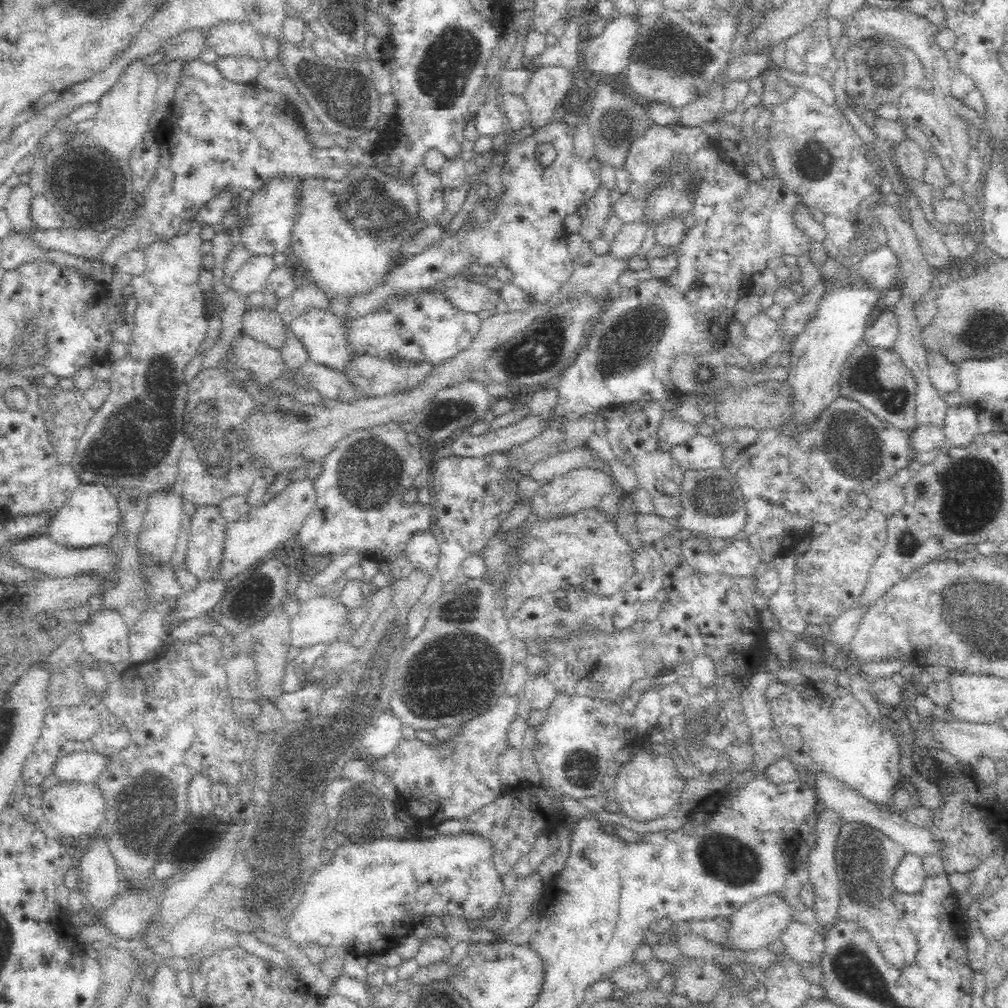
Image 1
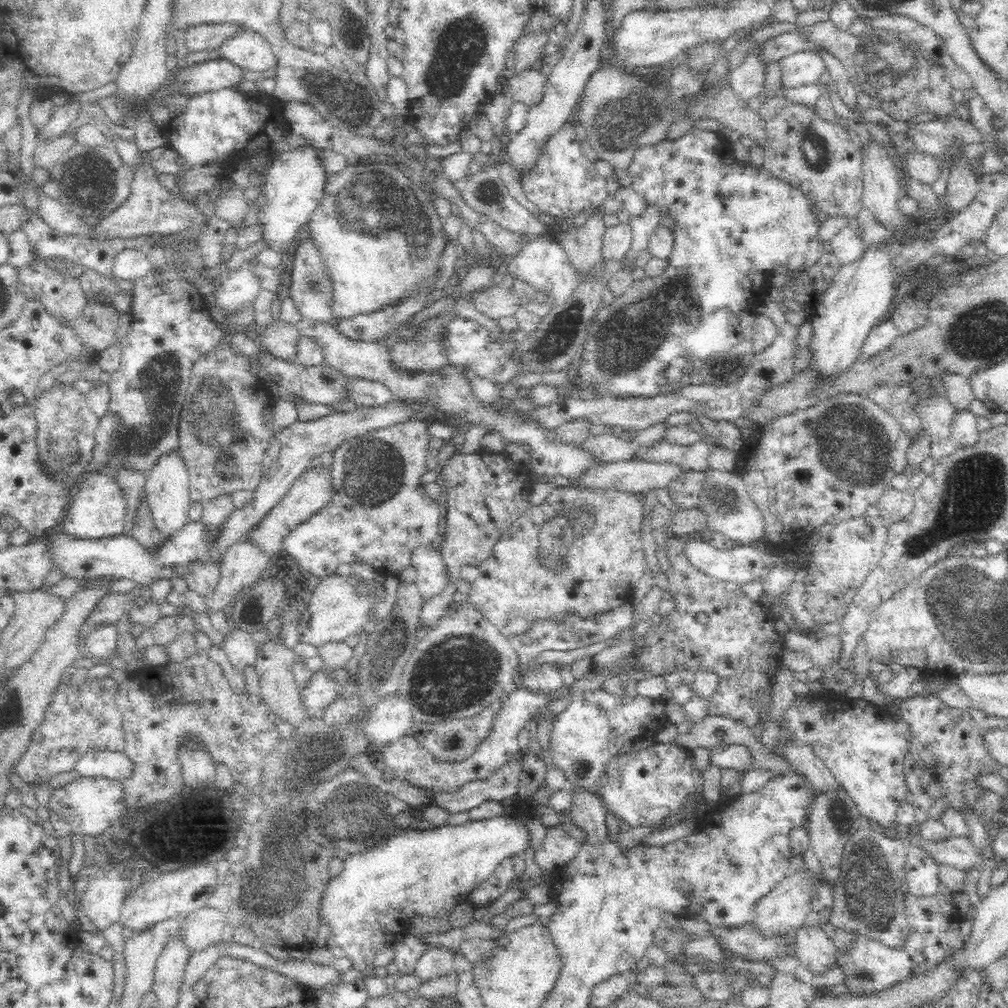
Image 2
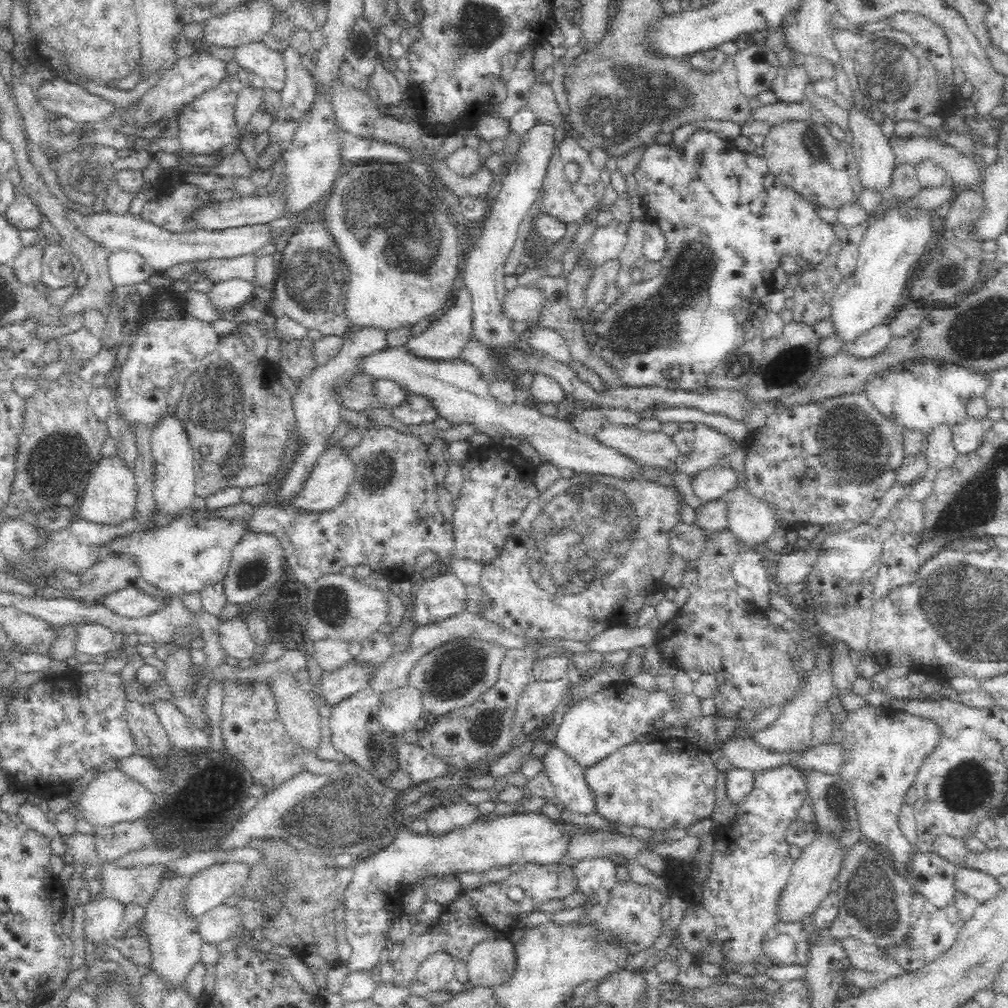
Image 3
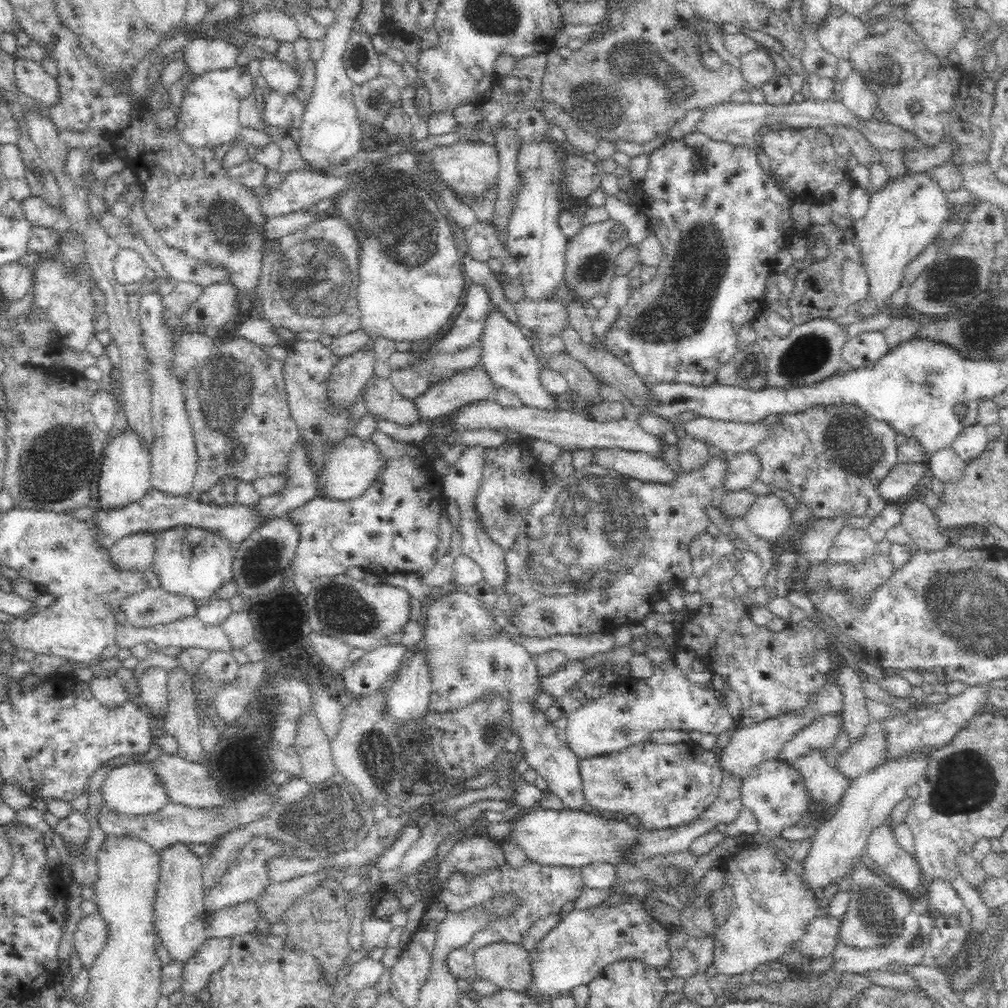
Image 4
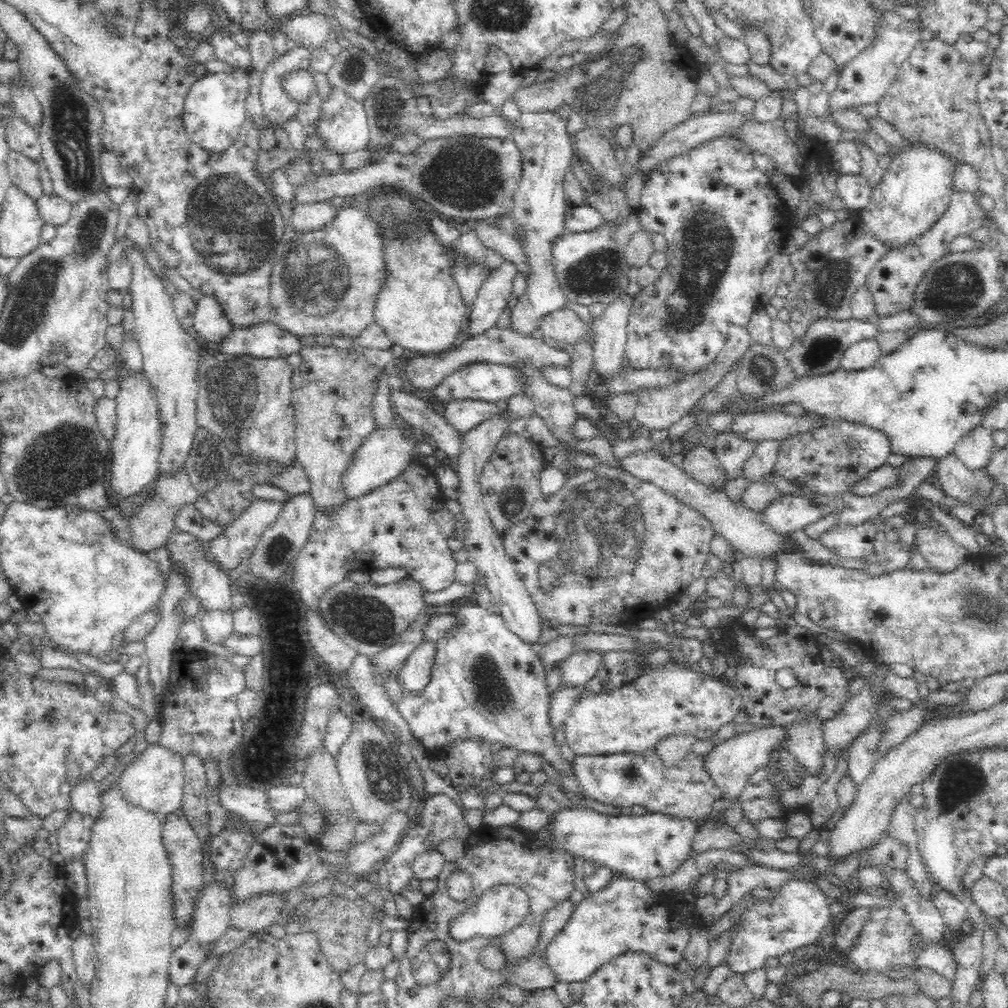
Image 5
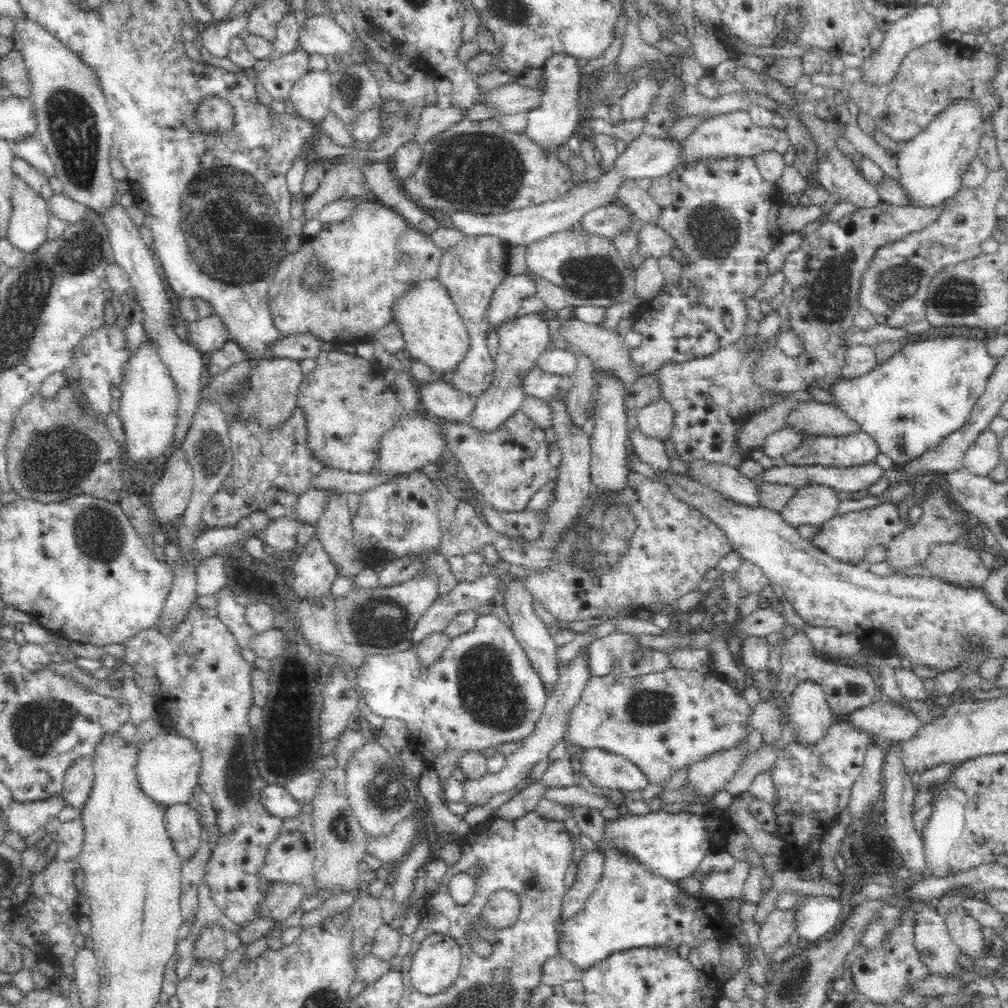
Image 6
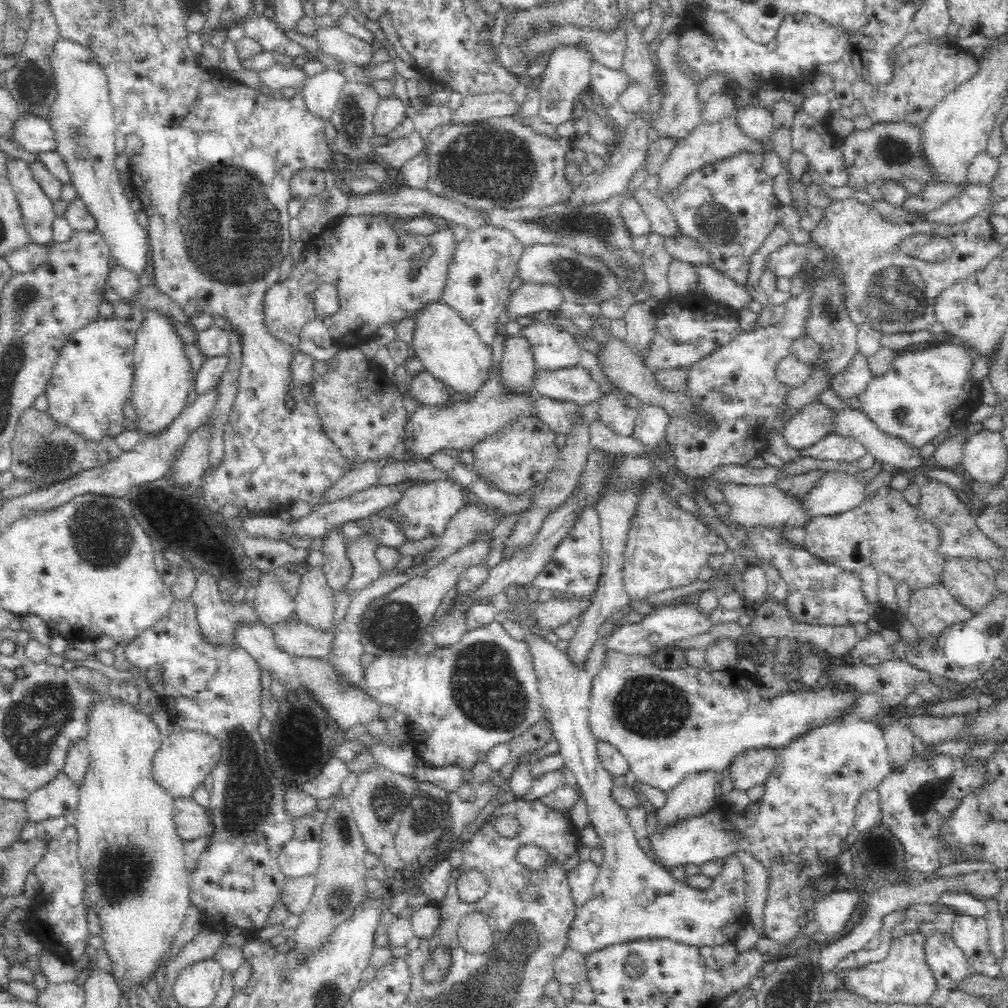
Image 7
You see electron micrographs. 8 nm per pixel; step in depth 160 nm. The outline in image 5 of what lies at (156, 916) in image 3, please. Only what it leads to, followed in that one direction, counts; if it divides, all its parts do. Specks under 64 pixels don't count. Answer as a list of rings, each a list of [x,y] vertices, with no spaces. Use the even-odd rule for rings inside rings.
[[[171,814],[167,818],[169,819],[163,826],[161,837],[170,863],[170,917],[172,917],[174,929],[188,930],[190,936],[196,914],[196,902],[198,902],[198,895],[203,885],[202,844],[192,827],[186,823],[184,815],[178,817],[178,815]]]

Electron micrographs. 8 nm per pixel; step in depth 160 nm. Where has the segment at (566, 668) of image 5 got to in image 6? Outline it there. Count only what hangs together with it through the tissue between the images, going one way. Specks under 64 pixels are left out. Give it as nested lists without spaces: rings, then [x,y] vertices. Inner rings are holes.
[[[610,633],[596,639],[585,648],[585,666],[588,677],[603,677],[608,675],[614,660],[623,653],[632,653],[635,646],[630,637],[622,633]]]

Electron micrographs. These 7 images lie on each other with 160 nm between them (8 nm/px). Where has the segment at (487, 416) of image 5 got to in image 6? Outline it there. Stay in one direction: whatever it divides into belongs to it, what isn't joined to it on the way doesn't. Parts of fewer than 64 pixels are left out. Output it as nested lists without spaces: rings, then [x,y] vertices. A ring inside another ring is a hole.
[[[440,378],[424,385],[420,395],[427,416],[437,416],[455,423],[470,422],[476,408],[472,396],[450,387]]]

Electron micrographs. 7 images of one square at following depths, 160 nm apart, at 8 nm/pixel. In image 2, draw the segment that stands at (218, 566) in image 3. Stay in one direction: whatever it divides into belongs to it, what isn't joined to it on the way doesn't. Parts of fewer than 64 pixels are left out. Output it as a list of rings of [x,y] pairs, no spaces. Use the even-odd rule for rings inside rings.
[[[387,403],[382,406],[360,407],[345,413],[330,412],[315,421],[296,421],[284,427],[279,434],[281,439],[281,451],[277,461],[274,461],[267,469],[264,469],[264,476],[261,477],[260,484],[253,492],[251,504],[244,506],[242,510],[234,510],[230,520],[226,520],[226,528],[222,534],[220,547],[226,551],[232,544],[240,541],[265,515],[266,512],[275,508],[282,496],[286,494],[290,487],[310,468],[310,461],[315,456],[323,452],[330,452],[342,441],[346,441],[355,436],[360,436],[368,430],[382,428],[388,424],[396,424],[402,420],[410,419],[412,409],[406,403]],[[189,522],[174,536],[170,542],[162,546],[156,554],[151,554],[126,536],[117,535],[100,540],[78,540],[58,532],[51,536],[37,538],[45,544],[45,554],[49,559],[52,570],[58,570],[64,577],[71,577],[94,582],[96,580],[126,579],[140,585],[148,585],[155,577],[164,575],[170,577],[175,573],[184,575],[184,568],[193,561],[204,561],[209,557],[216,557],[217,552],[205,546],[203,542],[203,525],[198,522]]]

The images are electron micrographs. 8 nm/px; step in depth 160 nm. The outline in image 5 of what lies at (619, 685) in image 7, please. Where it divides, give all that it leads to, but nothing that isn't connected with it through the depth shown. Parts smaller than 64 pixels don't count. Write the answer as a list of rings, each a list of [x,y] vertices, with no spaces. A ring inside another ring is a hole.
[[[668,661],[666,665],[662,666],[660,669],[651,670],[647,675],[639,676],[635,680],[630,681],[629,683],[624,683],[620,688],[612,690],[609,693],[600,693],[597,695],[592,695],[590,693],[584,693],[581,696],[579,701],[576,701],[568,716],[564,720],[565,725],[565,738],[571,749],[573,750],[575,756],[598,756],[605,754],[616,754],[619,752],[642,752],[646,748],[655,748],[655,745],[658,741],[669,736],[670,734],[675,733],[691,733],[695,735],[698,739],[717,739],[717,731],[723,724],[732,723],[733,718],[738,714],[738,711],[741,708],[741,698],[740,695],[736,692],[736,689],[732,686],[724,683],[724,680],[720,680],[713,675],[704,674],[698,669],[690,671],[690,669],[682,669],[676,666],[671,661]]]

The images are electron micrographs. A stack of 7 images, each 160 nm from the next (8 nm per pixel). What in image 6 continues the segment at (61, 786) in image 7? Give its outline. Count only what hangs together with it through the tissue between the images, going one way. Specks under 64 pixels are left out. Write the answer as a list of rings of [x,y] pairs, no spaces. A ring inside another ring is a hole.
[[[54,797],[33,803],[14,803],[3,811],[8,827],[21,839],[45,828],[46,823],[65,808],[64,798]]]

